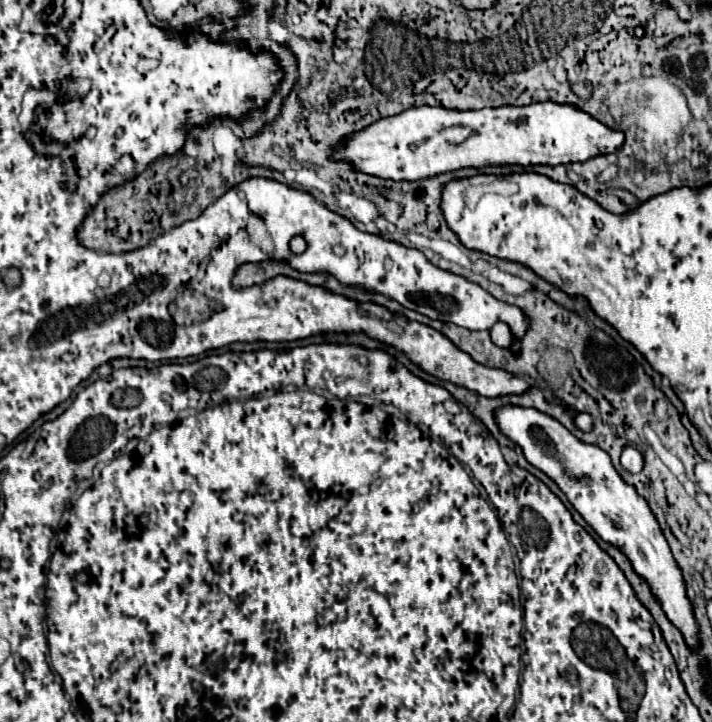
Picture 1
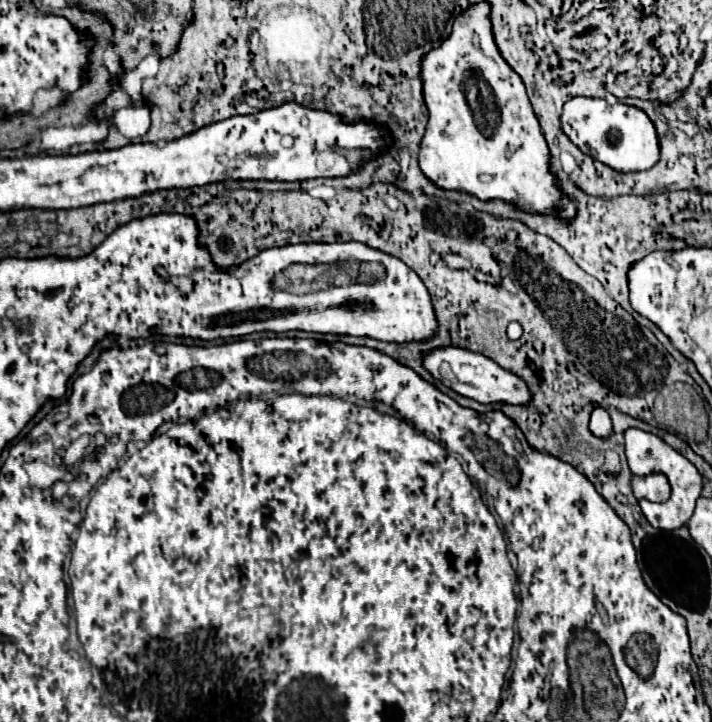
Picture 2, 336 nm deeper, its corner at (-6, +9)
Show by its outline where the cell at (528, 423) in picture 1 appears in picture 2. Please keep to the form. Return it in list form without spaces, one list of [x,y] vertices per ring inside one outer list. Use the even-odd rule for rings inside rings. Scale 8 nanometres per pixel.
[[[438,348],[434,352],[428,352],[424,358],[424,366],[444,386],[448,386],[454,392],[458,392],[460,396],[472,398],[480,404],[498,404],[498,402],[528,404],[528,400],[532,400],[532,394],[520,376],[514,376],[512,372],[500,368],[494,360],[490,360],[482,354],[464,350],[464,348]]]

